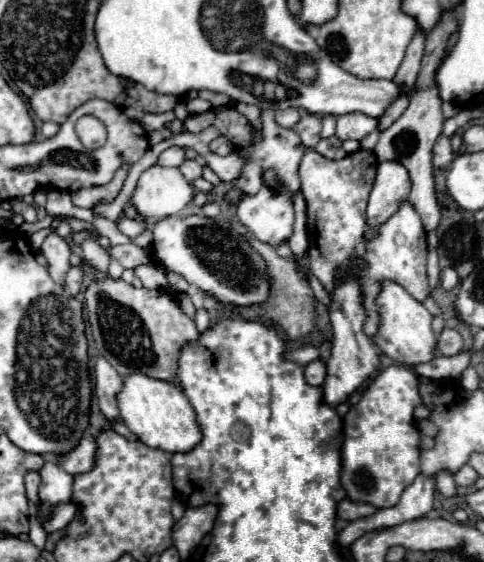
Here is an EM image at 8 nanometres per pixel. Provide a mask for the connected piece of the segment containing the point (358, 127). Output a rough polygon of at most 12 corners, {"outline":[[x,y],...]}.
{"outline":[[364,114],[338,118],[340,140],[362,140],[378,126]]}

